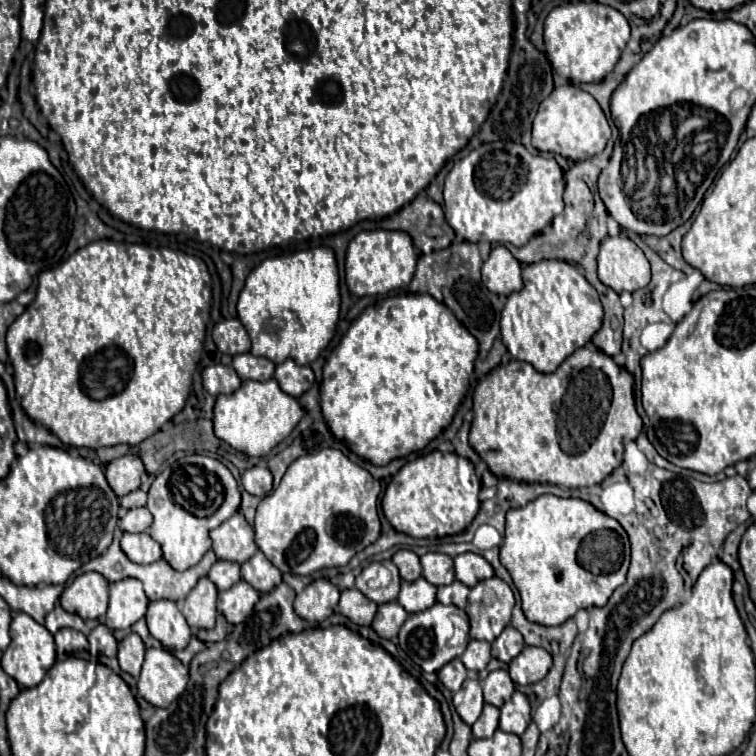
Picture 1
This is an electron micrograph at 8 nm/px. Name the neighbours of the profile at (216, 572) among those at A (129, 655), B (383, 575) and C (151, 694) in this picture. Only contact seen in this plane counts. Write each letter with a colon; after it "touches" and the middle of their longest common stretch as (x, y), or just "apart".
A: apart
B: apart
C: apart

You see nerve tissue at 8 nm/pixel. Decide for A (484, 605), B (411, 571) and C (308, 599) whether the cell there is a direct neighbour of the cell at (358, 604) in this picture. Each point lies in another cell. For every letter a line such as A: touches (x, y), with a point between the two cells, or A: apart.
A: apart
B: apart
C: touches (338, 601)

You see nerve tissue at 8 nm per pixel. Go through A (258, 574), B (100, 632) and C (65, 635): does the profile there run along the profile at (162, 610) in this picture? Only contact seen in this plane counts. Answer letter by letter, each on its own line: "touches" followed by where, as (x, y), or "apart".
A: apart
B: apart
C: apart

